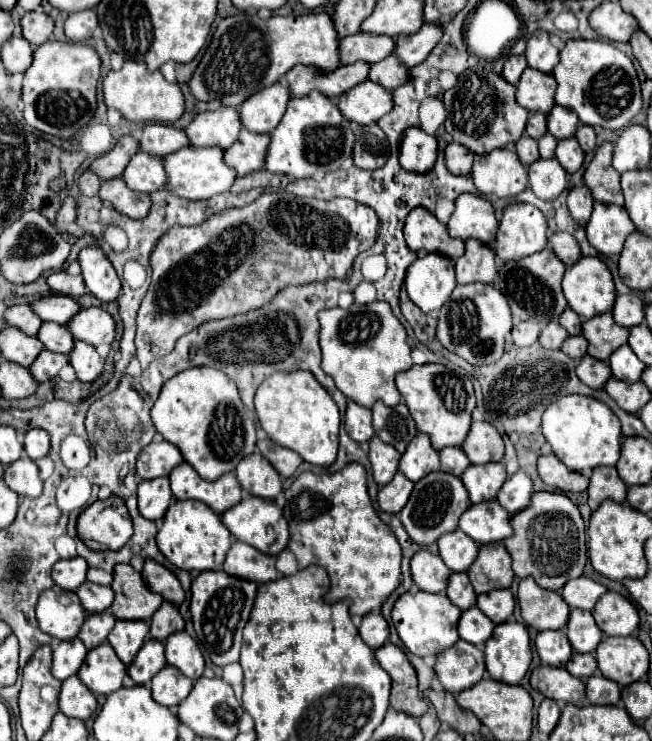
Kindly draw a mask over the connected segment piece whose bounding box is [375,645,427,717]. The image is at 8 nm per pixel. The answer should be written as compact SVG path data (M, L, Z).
M383 645L375 651L381 667L391 675L391 707L411 717L421 717L427 711L427 703L417 691L417 671L409 663L407 655L395 645Z

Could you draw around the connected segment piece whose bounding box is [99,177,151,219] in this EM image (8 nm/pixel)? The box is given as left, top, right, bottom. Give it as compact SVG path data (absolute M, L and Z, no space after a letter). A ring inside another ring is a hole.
M123 177L117 179L109 179L103 181L101 189L99 189L99 197L107 203L111 203L119 213L131 217L131 219L143 219L147 217L149 209L151 209L151 199L149 195L143 193L133 193Z

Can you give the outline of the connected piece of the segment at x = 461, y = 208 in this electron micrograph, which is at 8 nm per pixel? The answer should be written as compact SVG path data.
M463 193L455 199L455 211L447 223L449 235L457 239L479 239L481 243L493 245L497 235L497 217L493 205L481 197Z

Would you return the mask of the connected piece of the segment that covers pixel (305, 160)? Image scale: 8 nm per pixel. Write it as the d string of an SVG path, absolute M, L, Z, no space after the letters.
M321 93L293 97L281 123L271 133L265 167L271 173L285 173L291 177L311 177L315 173L335 171L341 167L341 161L351 155L353 141L355 135L351 123L341 117L341 111L337 109L337 103L333 99Z

